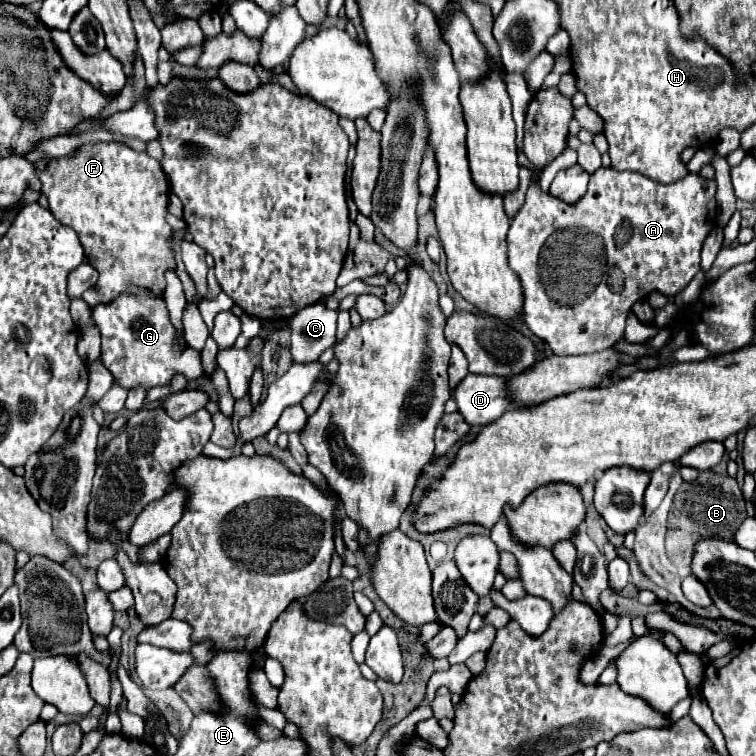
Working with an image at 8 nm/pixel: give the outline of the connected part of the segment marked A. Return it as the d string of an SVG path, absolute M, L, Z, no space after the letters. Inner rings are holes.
M598 168L590 176L588 192L578 204L566 204L540 192L538 178L526 194L526 204L514 216L506 238L508 264L516 272L524 290L524 322L538 338L546 340L558 356L592 354L614 346L624 336L626 316L636 300L658 290L676 296L700 270L700 250L704 238L717 225L714 180L688 174L674 184L658 184L642 174ZM550 238L550 272L542 262L542 250Z

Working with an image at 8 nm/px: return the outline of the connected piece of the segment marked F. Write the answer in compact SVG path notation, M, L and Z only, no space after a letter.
M122 142L90 143L72 150L68 156L52 158L46 172L42 172L40 182L42 182L42 192L50 200L50 210L54 212L54 216L58 216L58 220L62 220L66 226L72 226L78 232L78 238L86 248L90 264L94 264L94 268L100 274L98 282L82 294L82 298L90 304L90 308L94 304L110 302L114 296L124 292L128 284L154 288L154 292L160 294L164 292L166 288L164 270L174 268L176 262L166 244L166 238L172 228L164 220L170 186L158 160Z

